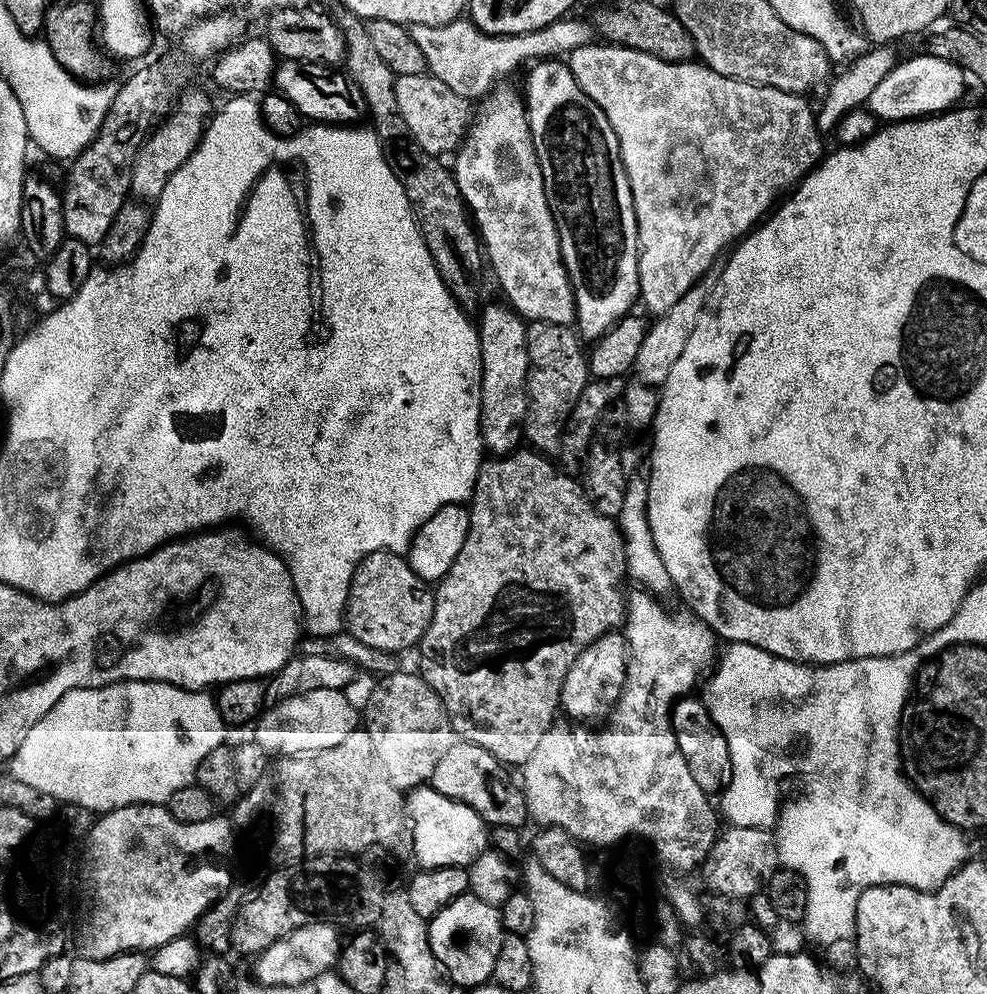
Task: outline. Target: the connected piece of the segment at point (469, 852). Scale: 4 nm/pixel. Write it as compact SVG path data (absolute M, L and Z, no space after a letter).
M431 786L413 788L406 796L407 819L413 832L413 854L421 869L471 865L490 844L483 818L470 806L438 794Z

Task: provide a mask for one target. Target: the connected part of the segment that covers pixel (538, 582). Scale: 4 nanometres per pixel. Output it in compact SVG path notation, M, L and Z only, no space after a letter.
M517 450L506 456L496 456L481 467L480 476L476 479L476 490L470 501L472 529L468 531L468 540L454 566L450 566L448 573L435 585L434 614L419 642L419 675L423 676L442 705L443 715L450 718L453 733L459 739L474 742L474 746L482 746L482 750L490 750L490 754L494 754L494 758L501 760L505 766L524 765L530 754L534 754L535 748L542 743L542 734L554 727L556 712L560 708L562 682L566 682L566 674L570 666L574 666L574 658L578 658L578 654L582 654L582 650L586 650L586 646L590 646L594 638L619 629L626 619L624 580L628 570L628 545L619 523L613 517L599 512L585 485L581 481L579 484L574 477L567 476L562 469L555 468L548 461L551 459L547 455L536 450L524 451Z

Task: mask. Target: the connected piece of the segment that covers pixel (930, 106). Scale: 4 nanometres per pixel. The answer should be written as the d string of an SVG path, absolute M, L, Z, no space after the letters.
M921 52L906 61L904 59L894 65L893 69L872 91L866 106L875 113L877 119L887 123L896 123L907 119L919 119L925 115L937 115L955 107L968 82L964 69L956 63L948 62Z

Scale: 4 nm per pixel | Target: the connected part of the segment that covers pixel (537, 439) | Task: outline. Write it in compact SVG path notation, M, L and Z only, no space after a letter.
M533 320L527 325L527 330L529 417L526 436L529 441L532 439L533 449L553 454L560 448L560 439L563 436L565 439L579 395L590 381L588 357L575 327Z

